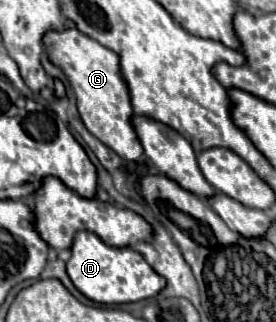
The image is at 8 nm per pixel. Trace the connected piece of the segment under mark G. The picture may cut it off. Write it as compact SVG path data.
M76 28L48 34L48 38L44 38L44 44L50 54L50 60L62 68L62 72L66 74L76 92L78 112L82 116L84 126L100 142L104 142L110 150L114 150L122 160L146 166L144 150L132 124L134 110L130 102L128 84L120 70L120 56Z

